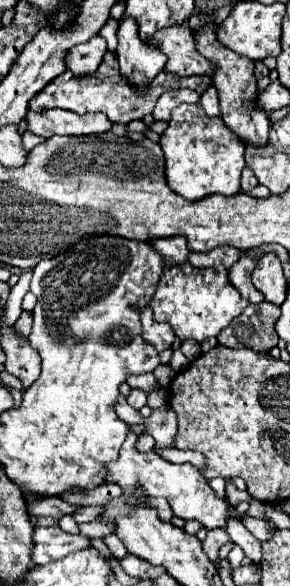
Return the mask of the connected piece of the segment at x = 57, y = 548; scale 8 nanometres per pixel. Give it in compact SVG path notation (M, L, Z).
M58 525L54 527L36 527L34 529L34 551L32 561L36 565L44 565L56 559L64 559L68 553L88 547L90 539L82 535L70 535L62 531Z

